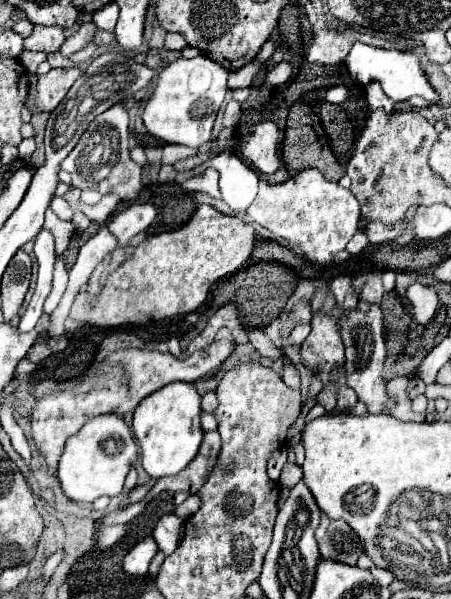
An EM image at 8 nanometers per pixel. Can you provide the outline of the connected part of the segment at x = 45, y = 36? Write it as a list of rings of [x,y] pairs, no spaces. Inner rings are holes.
[[[36,25],[32,35],[24,39],[24,49],[26,51],[46,51],[46,53],[52,53],[52,51],[58,51],[62,43],[64,43],[62,27],[58,27],[58,25],[54,25],[54,27]]]

